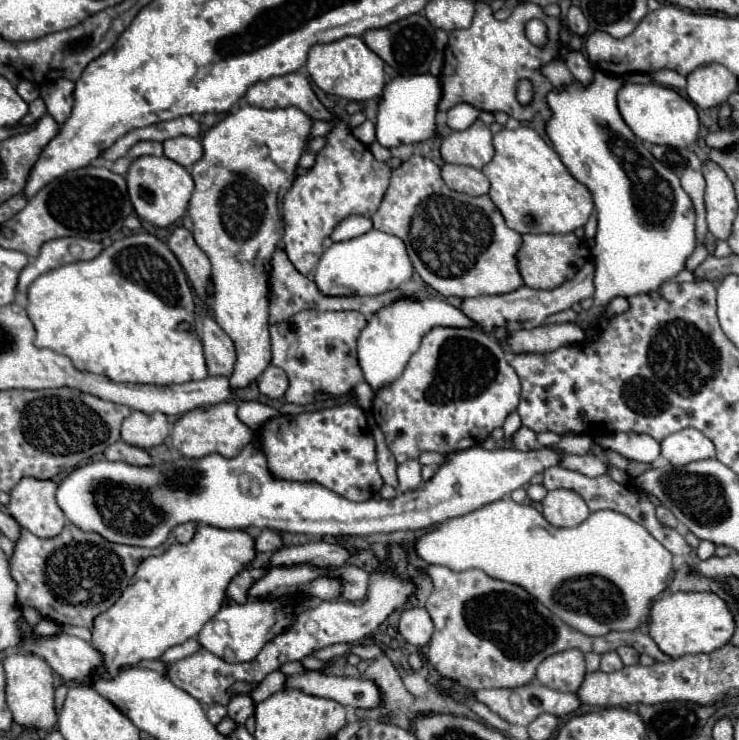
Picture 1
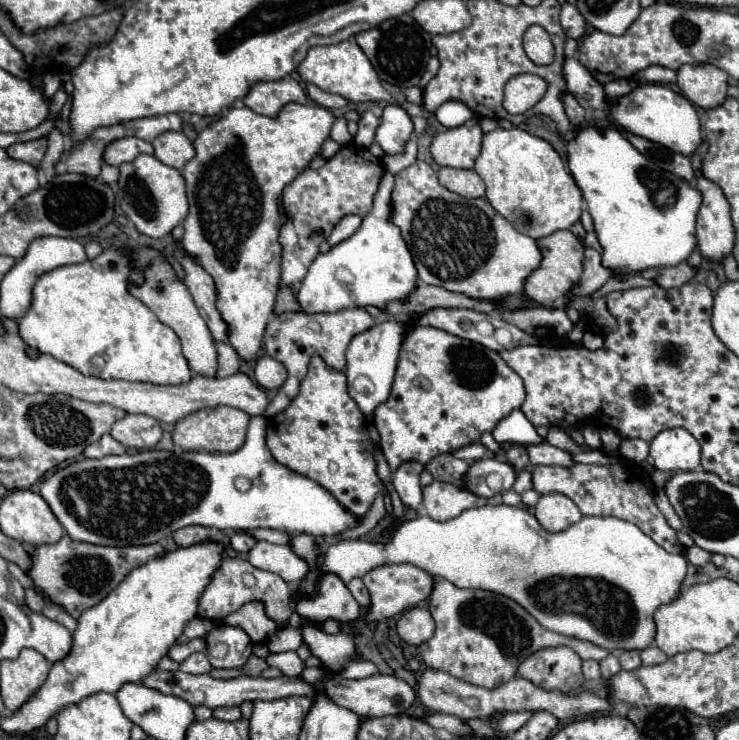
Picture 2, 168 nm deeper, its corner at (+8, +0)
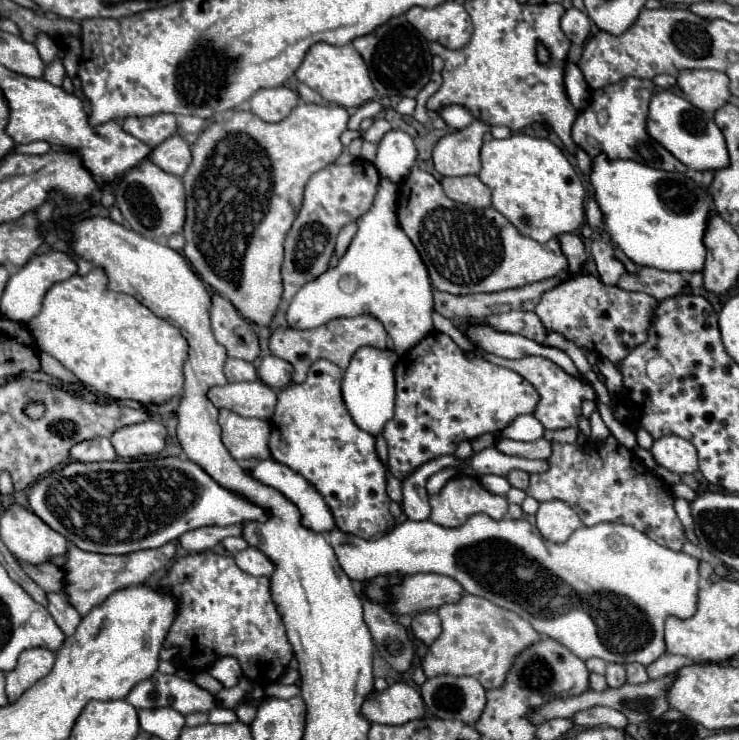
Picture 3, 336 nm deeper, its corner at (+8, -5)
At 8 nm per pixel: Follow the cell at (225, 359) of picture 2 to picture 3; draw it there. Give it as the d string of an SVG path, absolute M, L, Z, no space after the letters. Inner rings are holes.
M227 358L225 362L225 376L229 382L251 382L251 380L257 380L257 372L253 368L251 362L245 362L245 360L237 360L237 358Z

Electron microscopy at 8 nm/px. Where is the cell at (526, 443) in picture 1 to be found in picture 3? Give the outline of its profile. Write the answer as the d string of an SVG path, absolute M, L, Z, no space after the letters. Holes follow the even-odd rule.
M511 470L507 474L507 480L511 482L511 486L521 488L521 490L527 490L527 486L529 486L529 474L523 470Z

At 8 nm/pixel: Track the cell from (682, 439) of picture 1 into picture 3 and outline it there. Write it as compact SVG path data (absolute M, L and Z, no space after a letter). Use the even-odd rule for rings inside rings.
M663 436L655 440L651 454L657 464L675 474L697 472L697 450L689 440L681 436Z

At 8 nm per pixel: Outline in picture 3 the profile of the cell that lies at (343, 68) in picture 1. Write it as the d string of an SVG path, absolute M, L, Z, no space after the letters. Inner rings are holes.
M319 42L311 46L295 76L299 82L319 92L327 102L339 104L343 108L359 108L361 104L367 104L369 100L375 98L375 88L367 74L367 66L359 56L359 52L353 48L353 44L331 46L331 44Z

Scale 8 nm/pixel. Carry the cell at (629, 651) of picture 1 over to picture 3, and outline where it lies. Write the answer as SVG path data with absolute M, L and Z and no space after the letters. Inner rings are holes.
M631 662L631 664L625 664L625 670L627 670L627 682L631 682L631 684L643 684L649 680L643 664Z

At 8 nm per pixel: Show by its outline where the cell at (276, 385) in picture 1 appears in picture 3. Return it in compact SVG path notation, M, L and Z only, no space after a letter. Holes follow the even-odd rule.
M267 356L267 358L261 360L257 372L259 372L259 378L261 378L267 386L271 386L271 388L275 388L275 390L281 390L281 388L285 388L285 386L291 384L293 368L291 368L289 362L281 360L281 358Z

